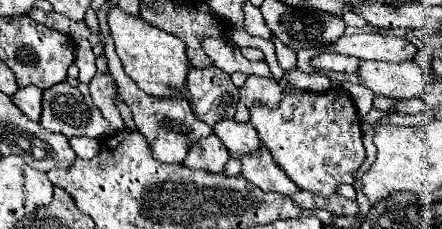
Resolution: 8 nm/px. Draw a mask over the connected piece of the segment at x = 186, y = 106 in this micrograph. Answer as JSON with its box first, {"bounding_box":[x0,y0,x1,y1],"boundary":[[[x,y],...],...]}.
{"bounding_box":[104,37,212,165],"boundary":[[[106,37],[106,43],[104,43],[104,53],[108,57],[108,69],[110,73],[114,75],[114,81],[118,85],[118,93],[122,97],[122,101],[130,107],[132,111],[132,117],[134,117],[134,123],[136,123],[136,129],[146,137],[148,141],[148,147],[152,149],[152,155],[154,159],[162,161],[162,163],[172,163],[172,165],[182,165],[186,155],[188,155],[188,149],[192,143],[200,141],[202,137],[208,137],[212,135],[212,127],[202,123],[200,119],[194,117],[192,109],[190,109],[190,103],[188,99],[158,99],[158,97],[150,97],[146,95],[122,69],[122,63],[114,51],[114,43],[110,37]]]}

